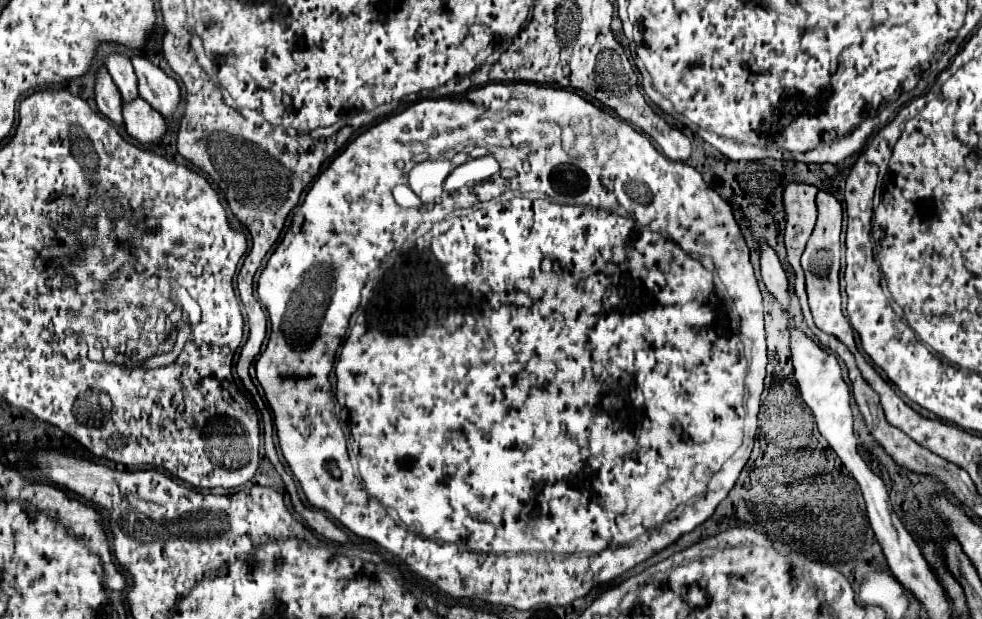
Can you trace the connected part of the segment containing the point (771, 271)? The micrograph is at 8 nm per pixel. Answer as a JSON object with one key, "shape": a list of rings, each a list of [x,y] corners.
{"shape":[[[759,244],[761,248],[761,280],[767,288],[767,292],[773,294],[773,298],[783,306],[783,310],[789,308],[789,282],[787,274],[775,254],[775,250],[769,244]]]}

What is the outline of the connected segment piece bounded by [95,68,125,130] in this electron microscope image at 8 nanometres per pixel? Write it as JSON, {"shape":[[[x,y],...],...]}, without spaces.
{"shape":[[[101,68],[97,74],[97,84],[95,84],[95,98],[97,98],[97,108],[103,116],[107,116],[115,126],[121,130],[125,128],[123,116],[121,116],[121,94],[117,92],[117,86],[113,84],[107,68]]]}

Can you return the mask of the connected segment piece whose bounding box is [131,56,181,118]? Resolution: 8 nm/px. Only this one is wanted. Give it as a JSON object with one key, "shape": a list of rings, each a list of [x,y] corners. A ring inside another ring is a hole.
{"shape":[[[133,56],[131,62],[139,78],[139,96],[149,102],[163,118],[171,118],[181,102],[179,84],[147,58]]]}

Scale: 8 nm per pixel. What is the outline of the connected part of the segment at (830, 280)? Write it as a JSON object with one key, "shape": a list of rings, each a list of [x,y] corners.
{"shape":[[[819,192],[817,194],[817,208],[819,208],[819,218],[817,226],[807,242],[807,248],[801,256],[801,266],[807,276],[807,294],[809,294],[809,306],[815,318],[815,324],[819,330],[833,334],[841,342],[845,342],[849,348],[853,348],[855,338],[853,338],[853,328],[849,320],[841,312],[841,294],[839,294],[839,258],[841,258],[841,220],[843,220],[843,208],[841,202],[829,194],[829,192]]]}

